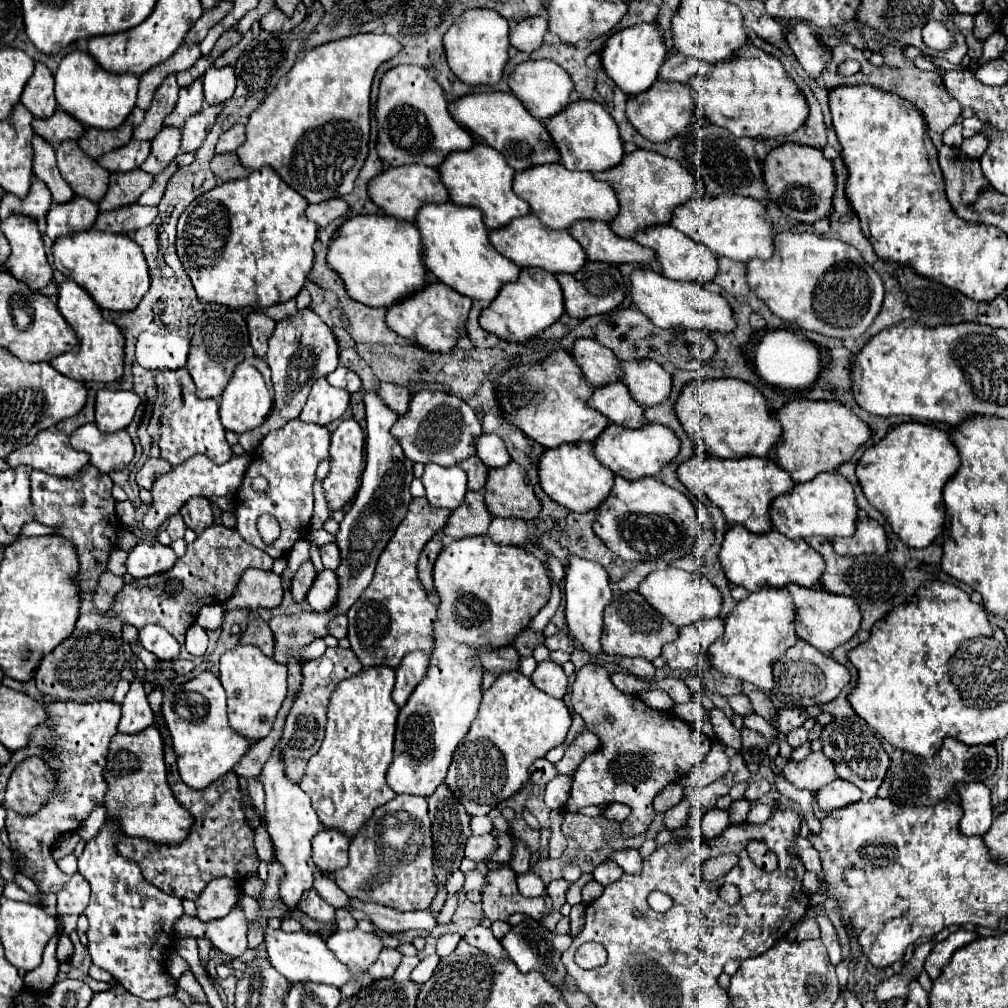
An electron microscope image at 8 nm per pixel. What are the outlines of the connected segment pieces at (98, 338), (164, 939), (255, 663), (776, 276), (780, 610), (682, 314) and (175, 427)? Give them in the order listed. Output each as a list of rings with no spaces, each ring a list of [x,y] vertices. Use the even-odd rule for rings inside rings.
[[[64,281],[60,285],[60,293],[58,293],[58,309],[64,315],[64,319],[74,327],[78,345],[60,357],[54,357],[50,361],[50,365],[56,371],[60,371],[66,377],[72,377],[76,381],[110,383],[110,381],[120,379],[124,373],[124,335],[120,333],[120,329],[114,323],[110,323],[102,317],[94,299],[78,283]]]
[[[108,819],[100,833],[84,847],[78,859],[78,873],[90,883],[92,895],[86,907],[86,917],[90,927],[88,953],[92,963],[108,971],[116,983],[120,983],[132,995],[152,1001],[176,993],[176,983],[166,971],[166,961],[170,955],[170,937],[174,935],[174,923],[184,915],[182,901],[168,895],[148,883],[136,861],[128,861],[118,855],[114,845],[120,835],[120,825]]]
[[[236,645],[220,657],[220,681],[228,695],[228,719],[230,727],[252,741],[264,739],[274,725],[276,713],[286,699],[286,665],[260,655],[262,651],[248,645]]]
[[[782,231],[774,235],[774,257],[770,261],[752,259],[746,263],[746,277],[750,289],[768,305],[768,309],[778,315],[780,319],[806,329],[816,331],[820,335],[828,337],[860,337],[874,321],[874,317],[880,313],[882,299],[884,299],[884,287],[880,275],[864,263],[862,255],[856,247],[836,241],[818,237],[812,233],[792,233]]]
[[[762,587],[756,593],[750,593],[746,599],[738,601],[736,607],[724,619],[724,635],[710,645],[708,657],[710,665],[720,671],[724,677],[734,677],[756,685],[760,691],[770,693],[774,687],[772,663],[784,655],[788,647],[796,643],[794,631],[794,603],[786,587]]]
[[[638,267],[630,275],[632,281],[632,301],[634,305],[648,315],[648,319],[662,329],[672,329],[672,327],[684,327],[684,329],[700,329],[706,333],[712,331],[724,331],[730,333],[736,329],[734,313],[728,305],[728,301],[718,295],[710,293],[702,283],[696,281],[670,281],[664,275]]]
[[[186,369],[160,371],[156,375],[156,389],[158,389],[158,397],[154,401],[148,433],[160,445],[162,459],[170,461],[172,467],[184,463],[186,459],[198,453],[210,457],[218,465],[232,459],[232,447],[224,437],[226,431],[218,417],[216,399],[206,399],[206,401],[198,399],[192,377]]]

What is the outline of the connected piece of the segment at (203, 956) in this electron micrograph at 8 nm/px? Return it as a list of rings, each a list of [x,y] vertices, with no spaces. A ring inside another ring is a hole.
[[[198,938],[196,940],[198,943],[199,958],[200,958],[201,964],[207,972],[208,971],[207,964],[209,961],[209,952],[212,948],[212,944],[210,943],[210,941],[208,941],[208,939]]]

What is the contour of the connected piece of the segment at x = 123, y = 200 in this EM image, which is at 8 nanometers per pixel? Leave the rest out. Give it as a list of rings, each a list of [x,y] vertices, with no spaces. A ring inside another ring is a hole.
[[[142,169],[126,171],[126,173],[112,173],[108,193],[98,203],[100,211],[112,211],[130,203],[136,203],[138,197],[154,183],[154,177],[144,173]]]

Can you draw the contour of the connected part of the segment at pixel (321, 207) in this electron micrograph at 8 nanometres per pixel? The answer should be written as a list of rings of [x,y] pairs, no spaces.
[[[336,197],[336,199],[328,199],[328,201],[324,201],[324,203],[308,205],[308,209],[306,209],[306,217],[308,217],[310,221],[314,221],[316,225],[324,227],[324,225],[332,223],[334,219],[342,217],[346,211],[348,211],[346,201],[340,199],[340,197]]]

